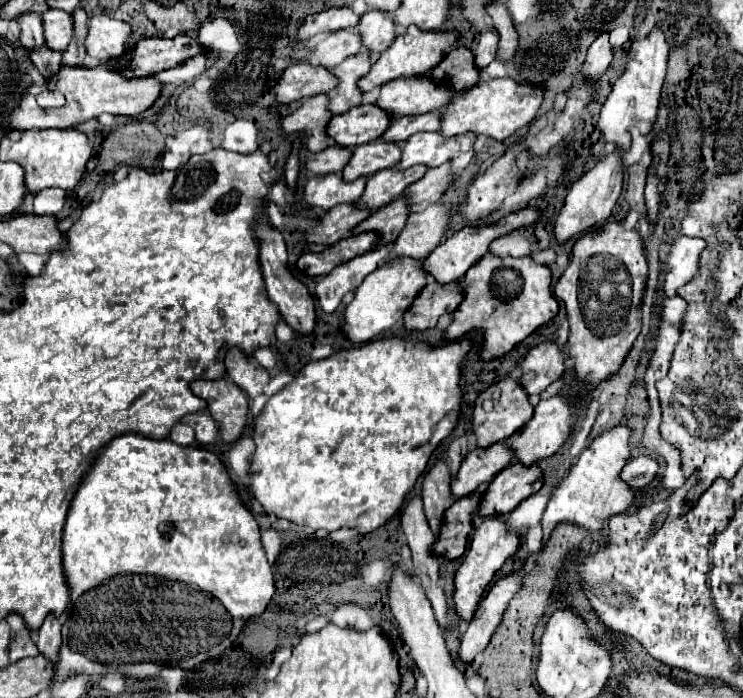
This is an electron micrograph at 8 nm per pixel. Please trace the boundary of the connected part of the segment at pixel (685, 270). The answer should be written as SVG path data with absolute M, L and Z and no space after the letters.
M681 236L679 240L673 242L671 254L667 258L667 276L665 276L665 294L669 298L677 296L677 290L685 286L685 282L697 278L699 258L705 248L707 242L703 238Z

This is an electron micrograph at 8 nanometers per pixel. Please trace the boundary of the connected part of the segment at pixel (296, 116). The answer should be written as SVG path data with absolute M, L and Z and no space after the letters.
M317 94L313 98L305 98L293 114L283 118L283 132L299 132L311 152L321 152L333 144L333 138L325 134L325 124L329 124L331 118L329 96Z

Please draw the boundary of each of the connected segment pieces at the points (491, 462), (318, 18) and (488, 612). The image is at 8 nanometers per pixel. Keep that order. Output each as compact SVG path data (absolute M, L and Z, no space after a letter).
M497 442L489 448L475 448L463 460L455 482L451 482L451 492L455 498L469 496L471 492L483 492L489 482L511 462L515 452L505 444Z
M341 6L341 8L329 8L323 10L315 16L307 16L305 24L299 28L297 38L307 40L319 32L335 32L339 28L349 28L359 22L361 14L355 14L351 6Z
M517 570L509 574L503 580L497 580L487 596L481 600L475 618L471 620L469 628L465 630L461 638L461 650L459 656L463 662L471 662L479 652L483 652L495 634L497 626L501 624L501 618L511 602L511 598L517 596L517 590L521 590L523 572Z

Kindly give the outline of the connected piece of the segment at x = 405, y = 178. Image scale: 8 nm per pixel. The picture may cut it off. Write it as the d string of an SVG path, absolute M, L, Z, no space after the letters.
M421 164L411 166L407 170L397 170L397 168L379 170L377 174L367 178L367 188L365 188L361 200L357 202L357 206L377 210L377 208L393 202L395 198L399 198L403 194L403 190L407 186L411 186L413 182L417 182L425 172L427 172L427 166L421 166Z

